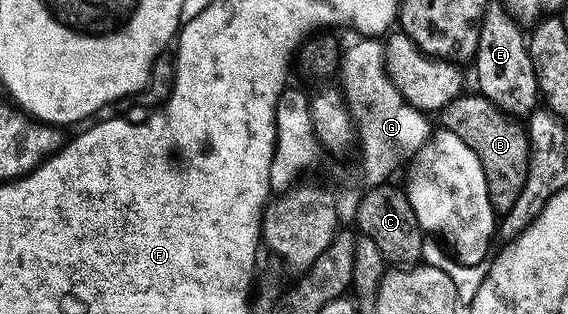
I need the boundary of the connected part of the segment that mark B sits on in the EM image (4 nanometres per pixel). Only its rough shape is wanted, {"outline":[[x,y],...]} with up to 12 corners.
{"outline":[[479,92],[439,111],[482,164],[497,215],[528,175],[528,132]]}

